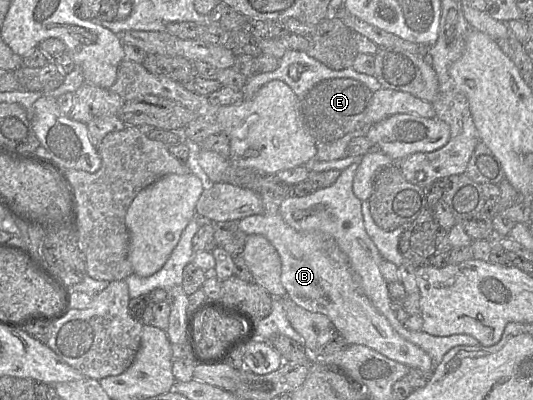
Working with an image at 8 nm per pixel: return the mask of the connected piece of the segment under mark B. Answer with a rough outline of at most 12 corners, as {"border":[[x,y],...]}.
{"border":[[279,201],[237,225],[281,258],[287,297],[348,345],[434,372],[359,289],[334,237],[299,232]]}

